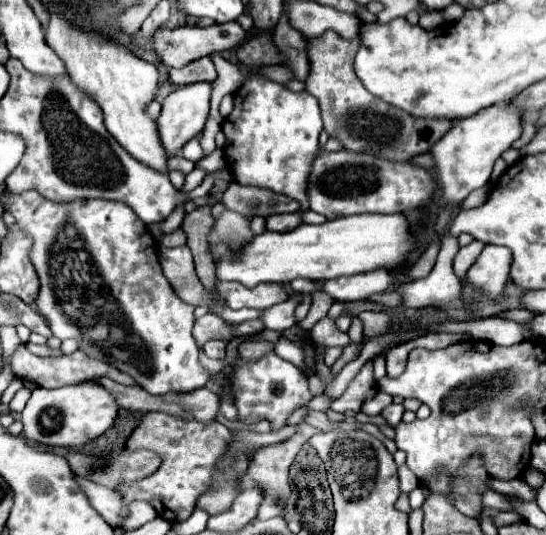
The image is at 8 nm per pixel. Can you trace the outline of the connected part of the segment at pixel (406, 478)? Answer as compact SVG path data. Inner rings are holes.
M402 465L402 467L398 469L398 479L400 479L400 491L402 491L402 493L410 493L410 491L418 485L416 475L414 475L412 471L408 471L406 465Z

